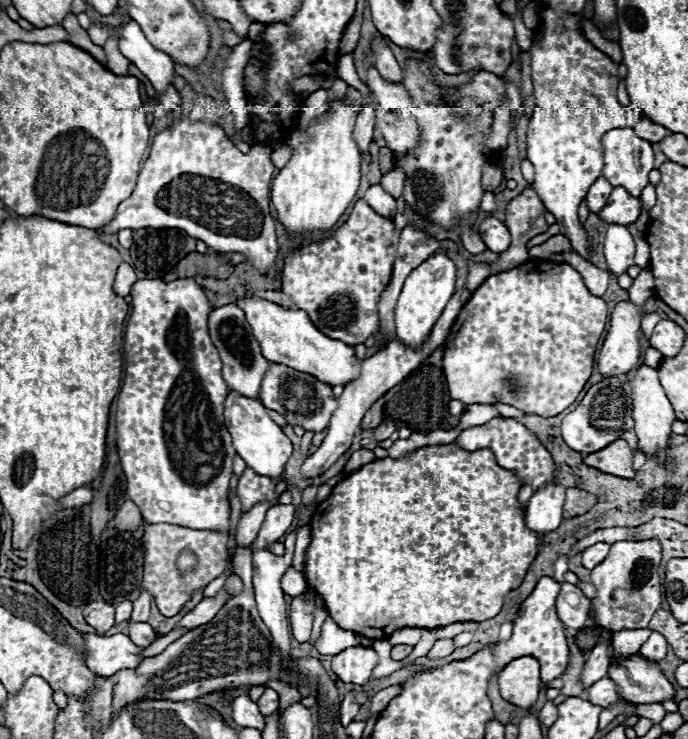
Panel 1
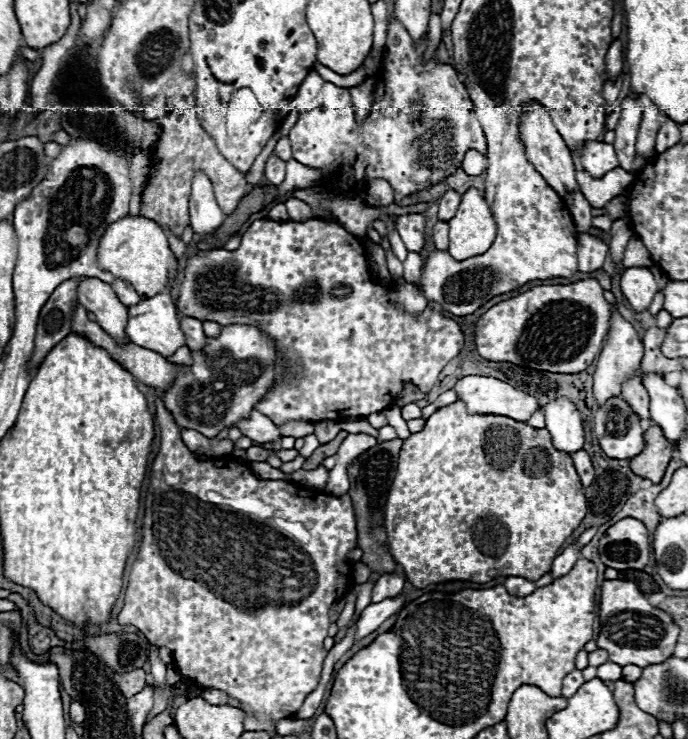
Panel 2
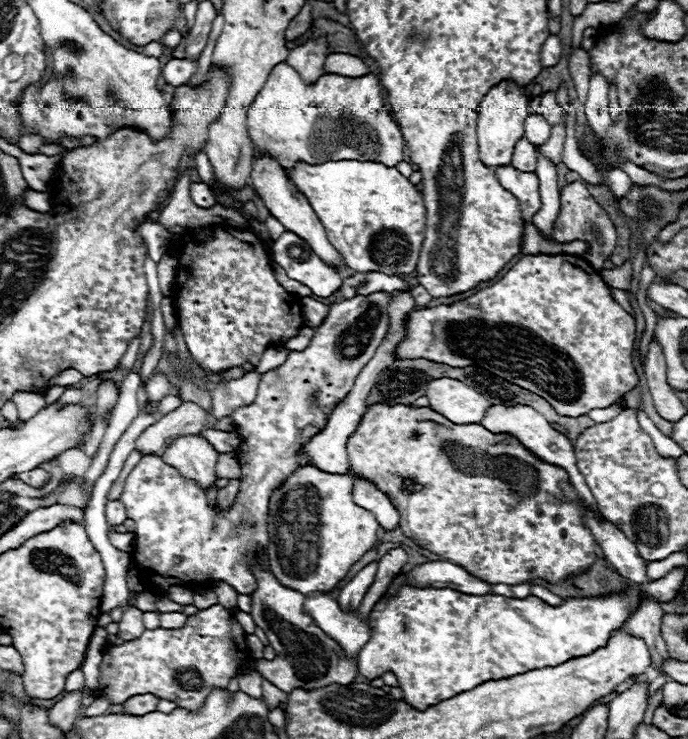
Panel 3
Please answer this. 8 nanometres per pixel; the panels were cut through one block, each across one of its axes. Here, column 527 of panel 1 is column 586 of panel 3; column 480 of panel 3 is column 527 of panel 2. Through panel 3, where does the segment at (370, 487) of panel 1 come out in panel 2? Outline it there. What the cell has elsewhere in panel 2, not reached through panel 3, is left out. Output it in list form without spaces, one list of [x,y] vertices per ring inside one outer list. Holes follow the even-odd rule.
[[[458,400],[450,406],[438,408],[426,420],[426,426],[420,432],[410,434],[410,438],[404,440],[398,466],[396,466],[396,476],[392,480],[392,488],[388,492],[386,506],[384,506],[384,528],[386,528],[388,552],[402,566],[412,586],[422,590],[430,584],[442,584],[442,582],[452,582],[452,580],[470,580],[470,582],[486,584],[490,582],[490,578],[496,578],[496,576],[524,576],[526,580],[534,582],[540,576],[550,572],[552,560],[556,558],[558,550],[562,548],[566,538],[578,528],[584,516],[586,516],[586,496],[578,480],[578,474],[574,470],[572,458],[566,452],[556,452],[556,448],[552,446],[550,432],[546,428],[540,428],[540,430],[528,428],[524,422],[508,420],[506,416],[472,416],[466,412],[464,402]]]

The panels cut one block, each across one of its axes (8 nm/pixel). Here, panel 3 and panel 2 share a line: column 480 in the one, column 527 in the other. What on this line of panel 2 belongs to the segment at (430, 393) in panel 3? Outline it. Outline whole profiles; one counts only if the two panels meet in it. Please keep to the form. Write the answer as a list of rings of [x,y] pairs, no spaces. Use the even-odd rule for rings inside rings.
[[[464,376],[452,390],[470,414],[494,414],[524,422],[540,408],[536,398],[490,376]]]

